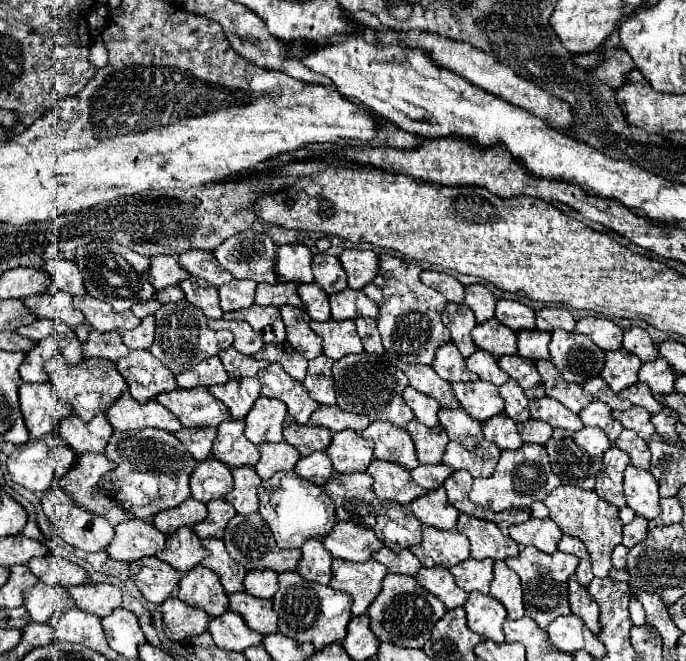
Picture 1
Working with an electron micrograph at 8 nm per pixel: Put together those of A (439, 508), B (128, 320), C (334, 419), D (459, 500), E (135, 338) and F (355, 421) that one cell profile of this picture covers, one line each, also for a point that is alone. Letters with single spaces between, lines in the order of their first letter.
A
B
C F
D
E

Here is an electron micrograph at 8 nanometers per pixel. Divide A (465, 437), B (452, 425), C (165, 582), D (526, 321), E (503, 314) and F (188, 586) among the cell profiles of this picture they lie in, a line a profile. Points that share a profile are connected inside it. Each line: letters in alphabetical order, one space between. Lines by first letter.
A B
C
D E
F

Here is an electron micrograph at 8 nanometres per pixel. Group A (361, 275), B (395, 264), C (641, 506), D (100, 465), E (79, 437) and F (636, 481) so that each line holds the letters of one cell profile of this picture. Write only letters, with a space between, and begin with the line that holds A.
A
B
C F
D
E

